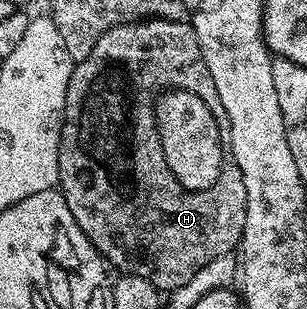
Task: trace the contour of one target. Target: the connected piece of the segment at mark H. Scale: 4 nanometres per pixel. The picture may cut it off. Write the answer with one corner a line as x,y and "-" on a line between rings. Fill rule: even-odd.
144,18
108,28
108,32
96,40
92,52
88,52
84,61
75,65
68,80
58,149
57,189
62,191
68,212
72,212
84,236
90,238
90,243
113,269
115,266
122,274
140,276
160,292
188,284
188,280
192,280
204,264
216,260
216,256
231,253
242,241
244,216
248,212
248,196
244,192
244,180
238,166
223,165
222,175
207,190
185,190
168,168
158,127
148,124
148,110
146,114
145,104
138,102
142,94
153,95
168,90
187,90
200,96
200,100
208,104
212,116
225,119
224,104
220,104
212,72
208,72
208,64
204,64
196,32
189,21
-
118,98
122,102
134,102
126,114
130,121
126,126
130,133
130,150
118,150

